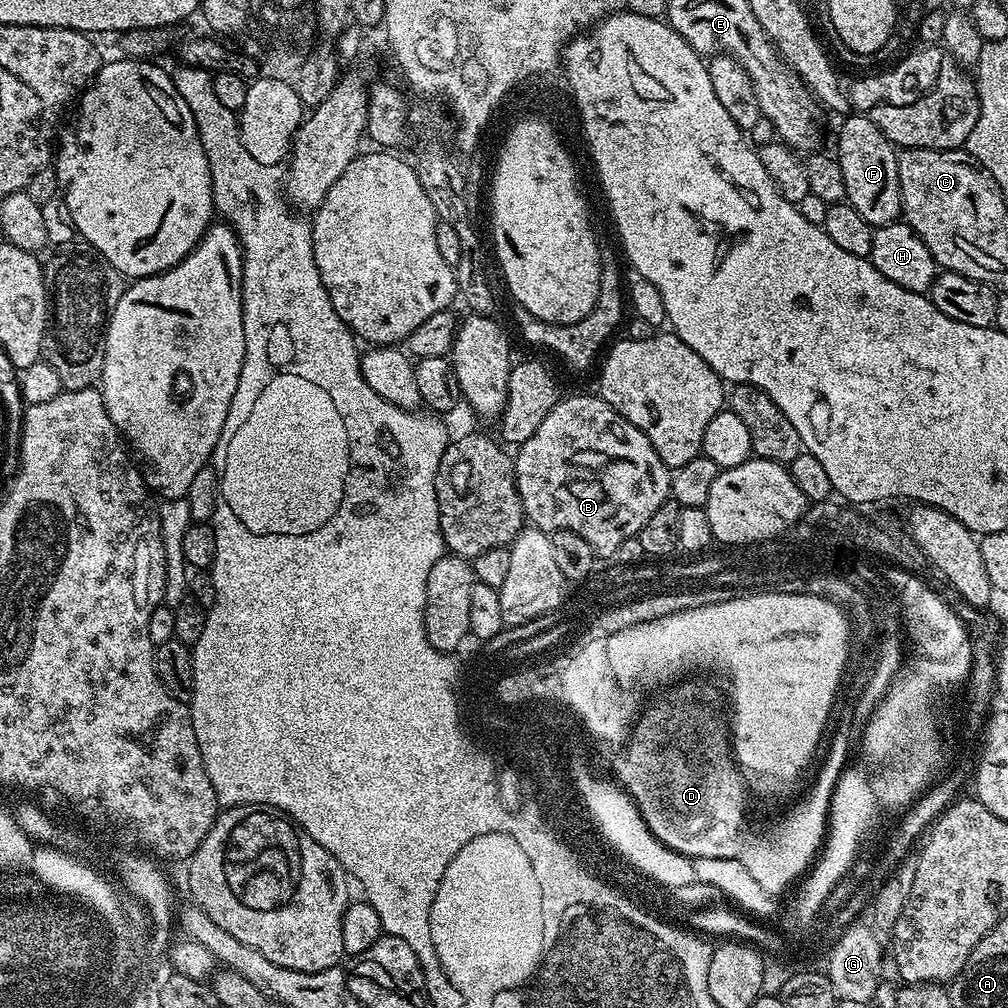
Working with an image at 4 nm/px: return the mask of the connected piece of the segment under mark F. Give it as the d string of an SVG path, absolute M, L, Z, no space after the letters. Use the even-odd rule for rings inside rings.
M849 114L839 122L840 141L834 152L842 166L842 182L846 182L846 203L873 226L897 223L902 216L897 149L870 118Z

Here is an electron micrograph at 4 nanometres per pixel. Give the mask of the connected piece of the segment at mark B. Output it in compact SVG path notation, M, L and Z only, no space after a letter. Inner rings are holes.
M596 394L557 399L538 430L515 449L514 467L527 523L549 534L563 528L574 530L601 557L611 557L622 542L631 536L639 537L642 526L650 522L650 514L669 499L672 491L672 472L658 458L654 446L650 446L650 438Z

